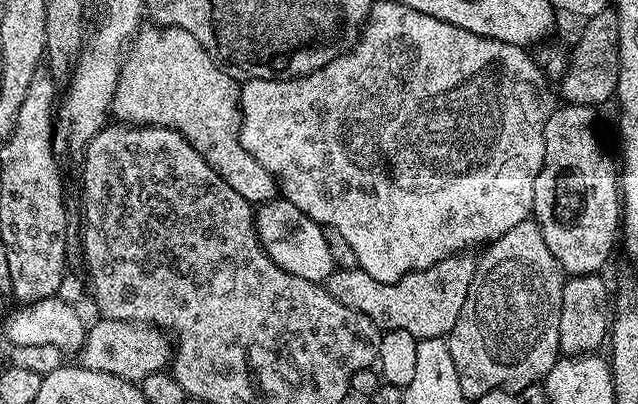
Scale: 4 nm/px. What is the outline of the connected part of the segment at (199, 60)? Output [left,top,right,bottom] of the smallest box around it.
[112,25,279,207]

